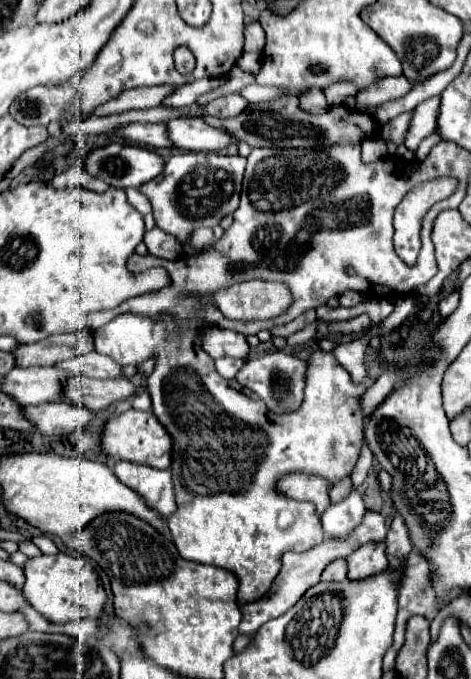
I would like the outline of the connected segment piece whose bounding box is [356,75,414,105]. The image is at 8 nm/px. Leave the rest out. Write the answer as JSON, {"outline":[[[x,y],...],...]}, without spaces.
{"outline":[[[402,75],[400,77],[386,77],[386,81],[378,81],[378,85],[372,85],[366,93],[356,95],[358,103],[366,105],[382,105],[386,101],[394,101],[404,97],[414,85],[410,85]]]}

